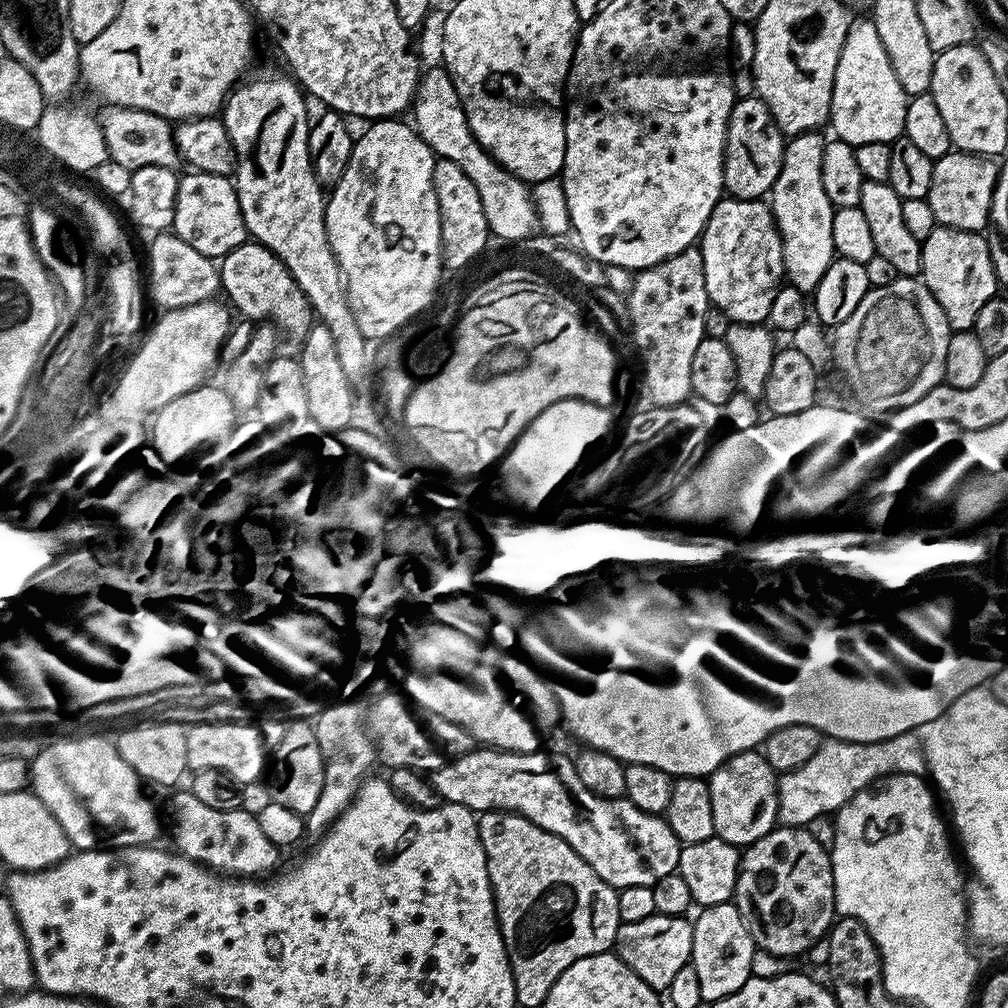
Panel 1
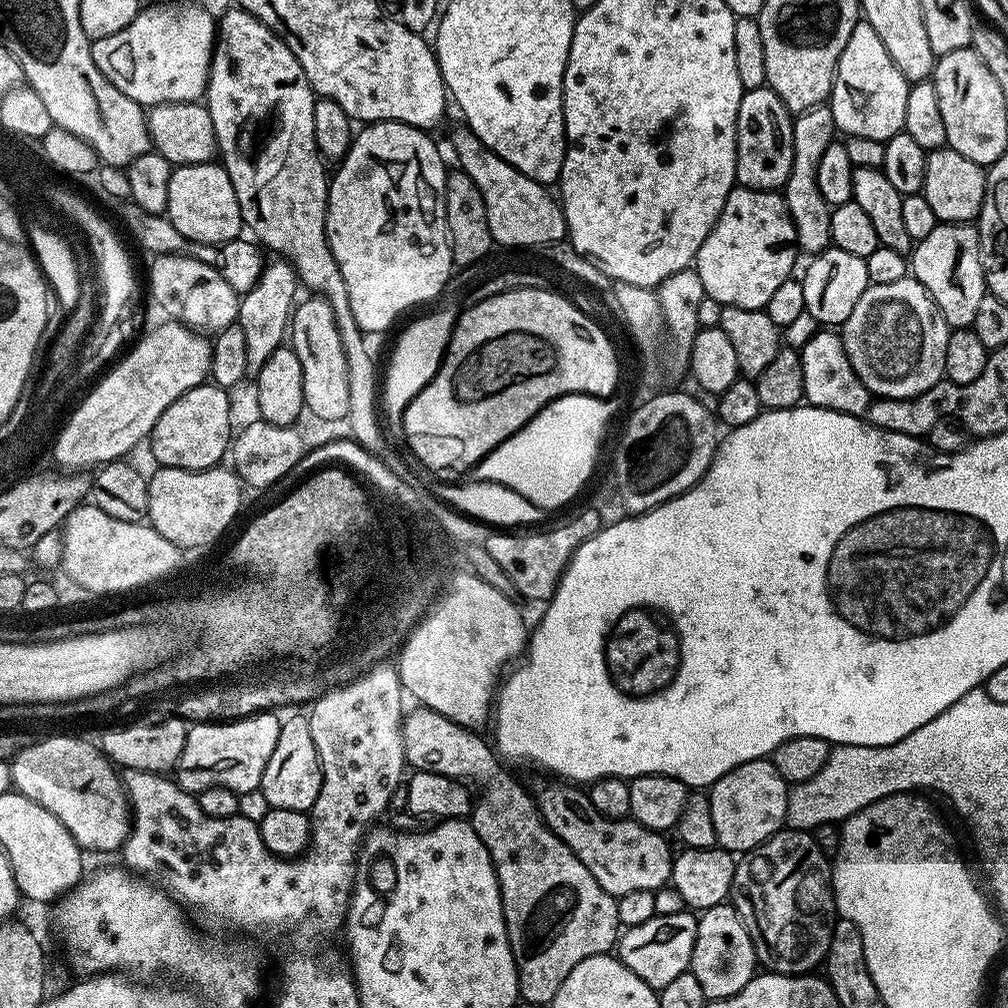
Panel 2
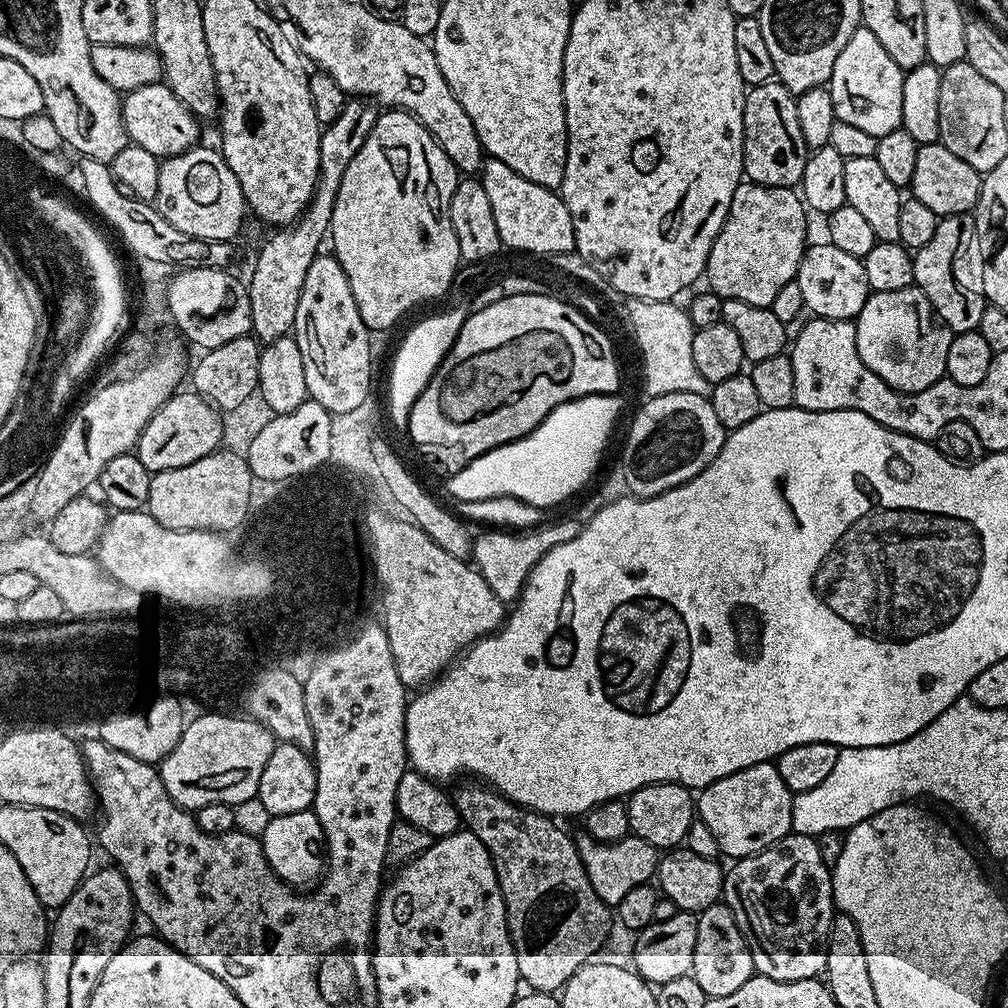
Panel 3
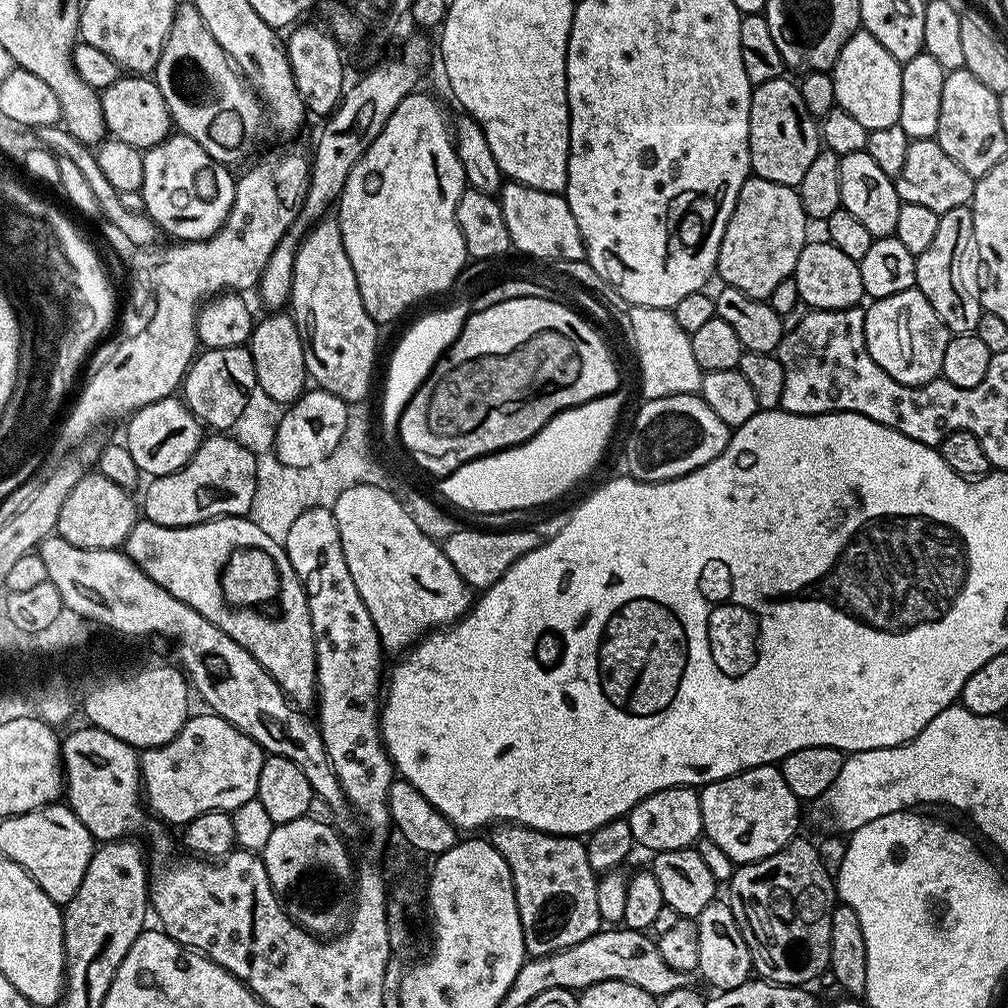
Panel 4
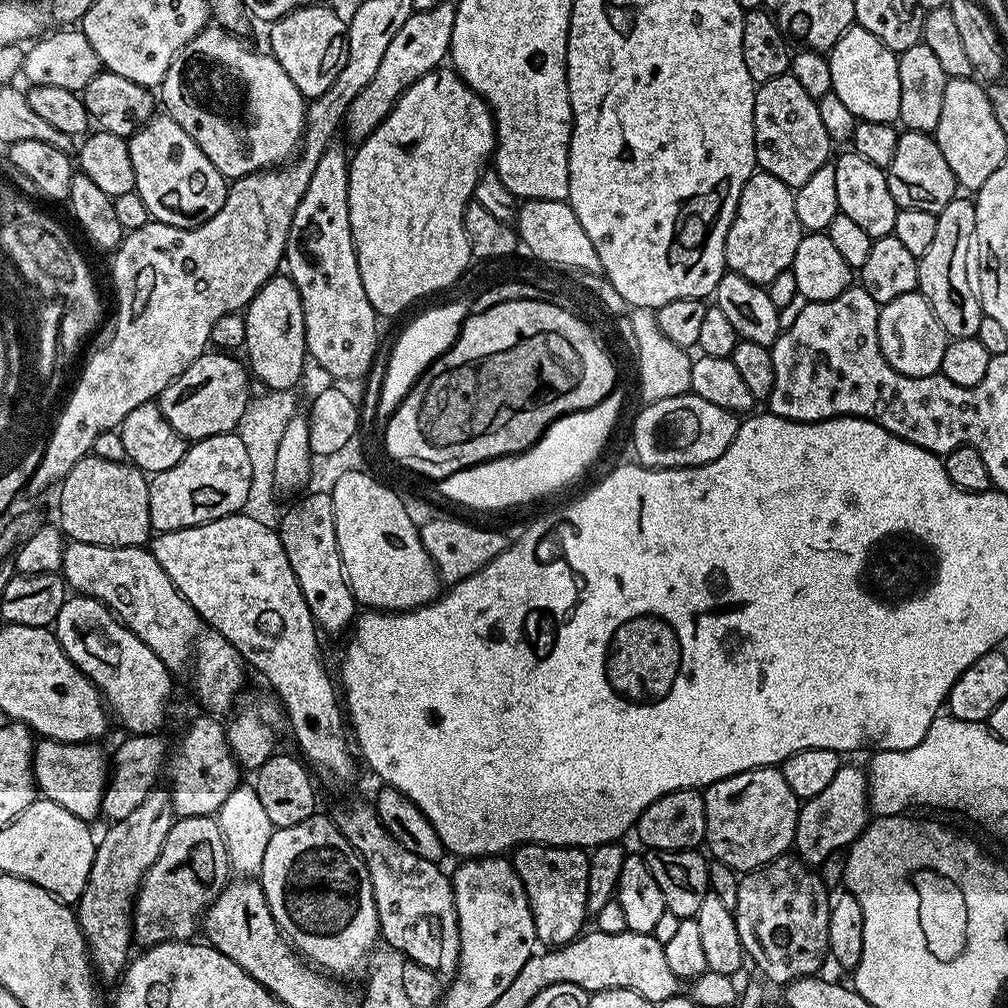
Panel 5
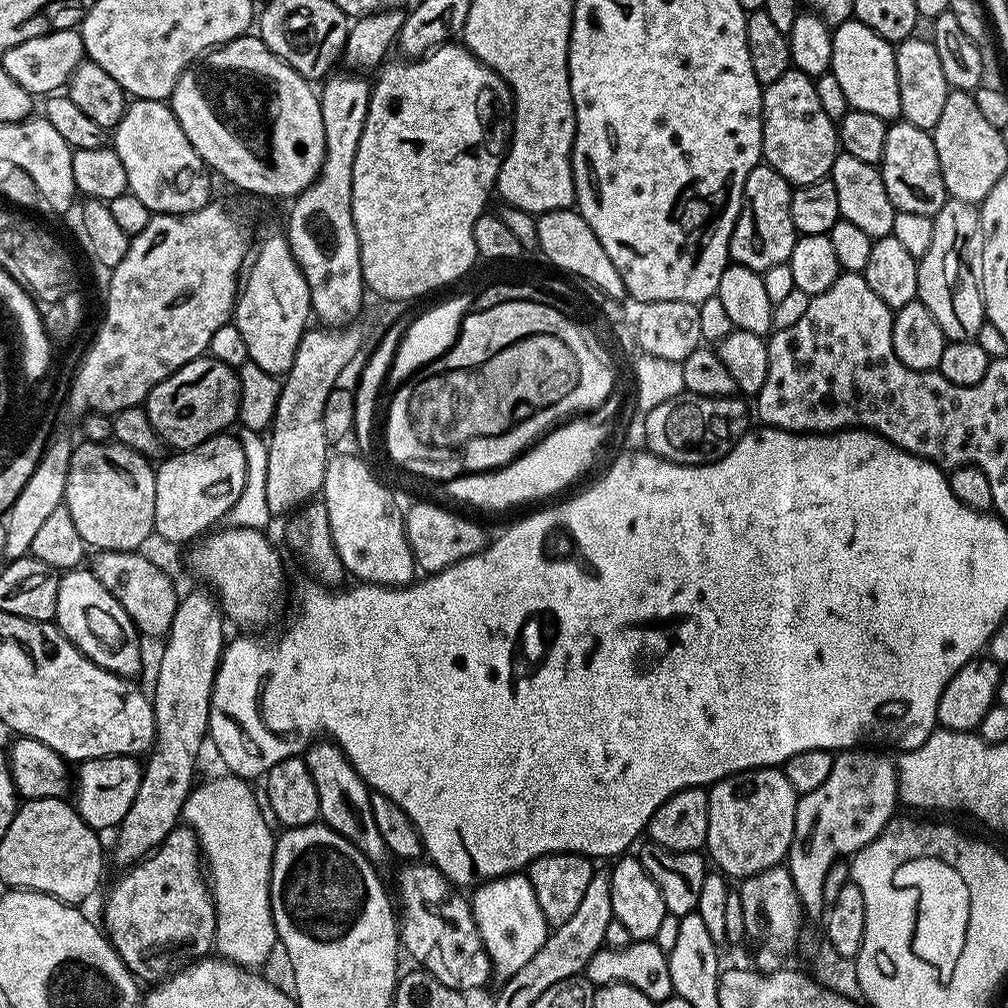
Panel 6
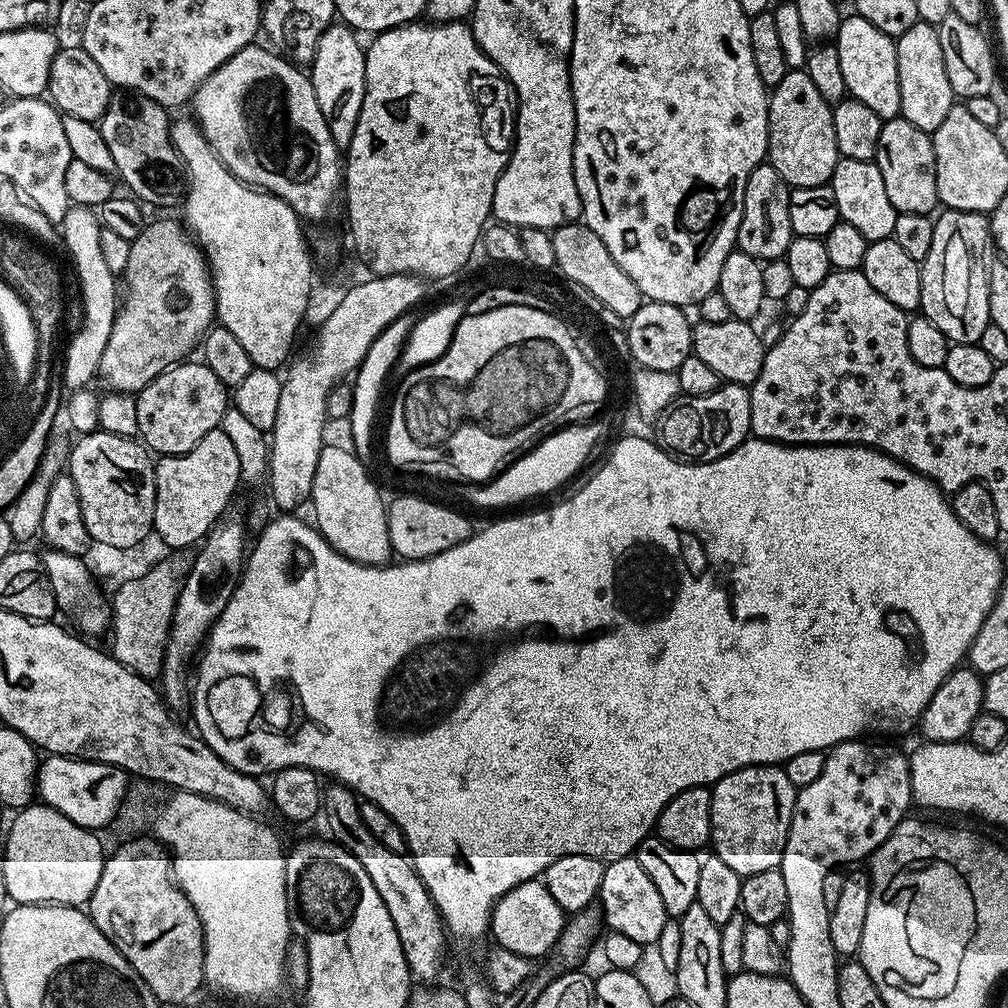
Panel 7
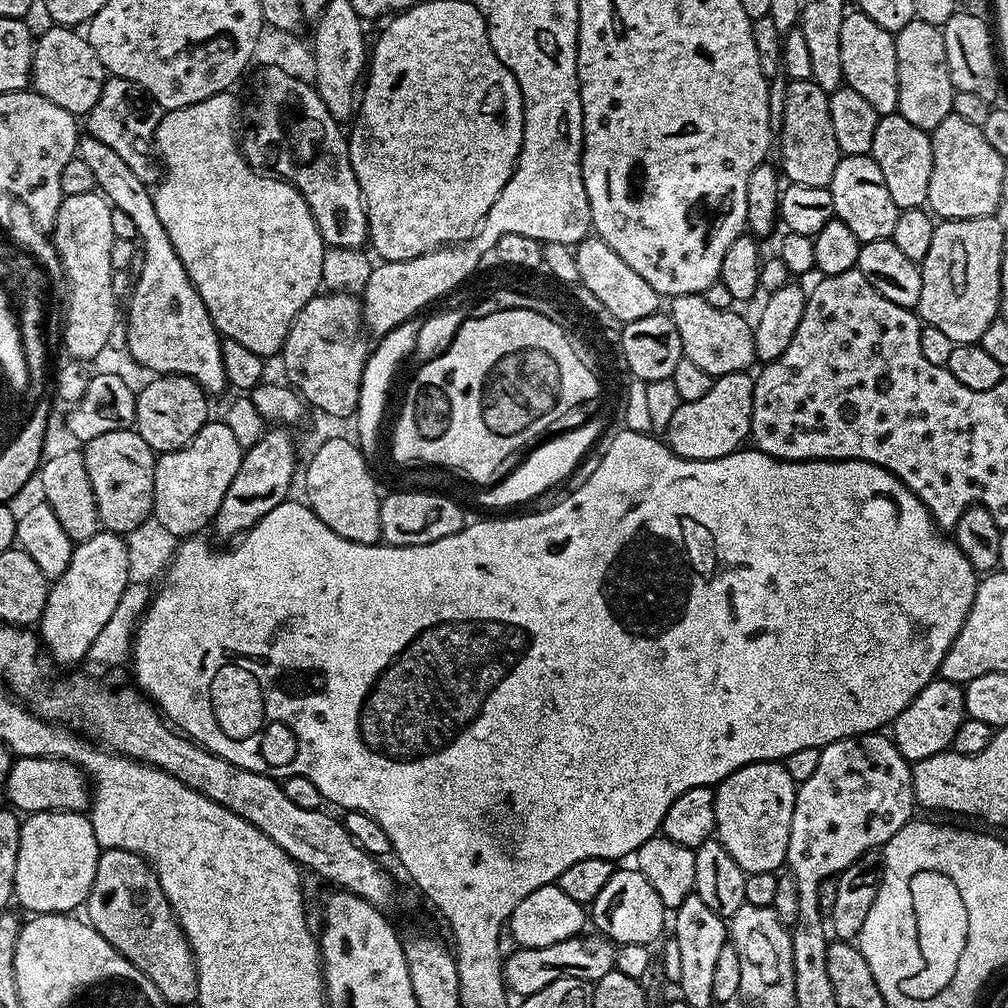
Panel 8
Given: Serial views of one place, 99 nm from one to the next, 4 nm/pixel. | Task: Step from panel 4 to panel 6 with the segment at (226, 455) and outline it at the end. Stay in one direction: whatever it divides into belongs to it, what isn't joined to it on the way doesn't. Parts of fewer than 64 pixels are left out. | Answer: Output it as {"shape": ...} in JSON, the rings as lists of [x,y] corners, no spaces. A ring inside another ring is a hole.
{"shape":[[[228,435],[212,436],[201,444],[195,444],[193,448],[177,451],[172,454],[176,456],[158,464],[154,482],[156,534],[176,545],[184,546],[187,540],[200,535],[203,537],[209,529],[227,517],[246,482],[246,456],[243,448],[235,435]]]}

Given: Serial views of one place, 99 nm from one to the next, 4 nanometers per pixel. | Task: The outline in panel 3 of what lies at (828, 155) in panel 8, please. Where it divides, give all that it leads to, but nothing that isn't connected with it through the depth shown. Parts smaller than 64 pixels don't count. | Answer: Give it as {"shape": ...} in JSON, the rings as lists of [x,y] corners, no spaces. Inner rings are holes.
{"shape":[[[779,80],[751,85],[744,94],[744,176],[768,188],[795,189],[806,170],[810,149],[798,123],[796,96]]]}

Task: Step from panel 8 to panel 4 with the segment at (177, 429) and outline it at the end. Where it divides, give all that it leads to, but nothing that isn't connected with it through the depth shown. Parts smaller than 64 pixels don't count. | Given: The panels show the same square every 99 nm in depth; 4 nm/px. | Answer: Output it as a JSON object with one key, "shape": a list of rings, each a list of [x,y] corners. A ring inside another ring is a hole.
{"shape":[[[247,347],[209,348],[193,359],[188,373],[184,375],[182,399],[185,406],[209,429],[231,430],[244,416],[247,398],[255,387],[254,362]]]}

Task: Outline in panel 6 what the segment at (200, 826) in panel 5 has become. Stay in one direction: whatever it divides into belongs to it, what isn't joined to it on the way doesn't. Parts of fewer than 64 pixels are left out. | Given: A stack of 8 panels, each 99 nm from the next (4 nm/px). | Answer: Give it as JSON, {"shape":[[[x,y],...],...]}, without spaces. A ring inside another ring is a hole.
{"shape":[[[177,826],[170,830],[170,834],[166,834],[164,841],[151,854],[121,872],[124,873],[117,878],[116,885],[104,900],[102,928],[124,965],[141,981],[159,982],[185,964],[193,963],[194,958],[207,957],[213,951],[216,904],[212,901],[212,889],[202,867],[200,840],[191,828]]]}

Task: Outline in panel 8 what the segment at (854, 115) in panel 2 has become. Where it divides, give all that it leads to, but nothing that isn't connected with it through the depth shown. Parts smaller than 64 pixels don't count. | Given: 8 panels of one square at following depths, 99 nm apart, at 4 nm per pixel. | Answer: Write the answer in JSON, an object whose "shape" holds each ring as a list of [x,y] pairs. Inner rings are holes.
{"shape":[[[859,10],[849,11],[842,22],[842,74],[844,84],[858,90],[876,112],[892,114],[897,111],[898,66],[893,33],[882,30],[878,22]]]}

